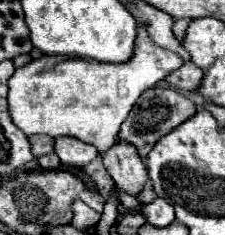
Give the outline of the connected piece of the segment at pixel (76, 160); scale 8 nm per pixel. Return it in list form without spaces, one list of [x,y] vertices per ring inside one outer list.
[[[58,137],[56,139],[56,155],[68,167],[84,167],[86,163],[98,157],[98,149],[74,137]]]

